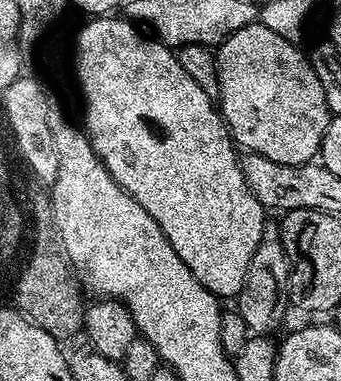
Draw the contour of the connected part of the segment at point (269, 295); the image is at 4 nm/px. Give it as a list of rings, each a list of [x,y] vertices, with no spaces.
[[[268,223],[260,235],[260,243],[256,243],[256,251],[252,251],[252,263],[248,263],[248,275],[242,284],[242,292],[236,298],[238,304],[236,311],[240,319],[244,319],[247,334],[273,334],[273,329],[281,323],[282,316],[286,313],[284,294],[289,283],[290,264],[286,259],[286,248],[282,245],[282,230],[277,224]]]

